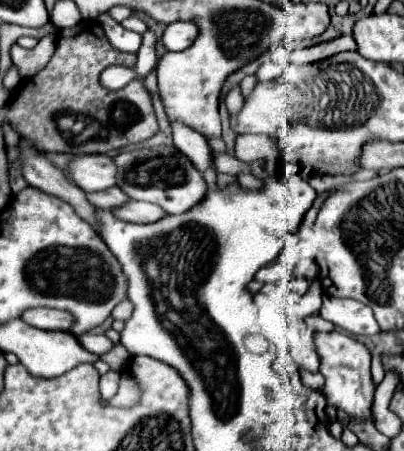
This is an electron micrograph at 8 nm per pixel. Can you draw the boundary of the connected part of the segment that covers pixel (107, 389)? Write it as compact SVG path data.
M108 371L106 375L102 375L102 379L100 379L100 395L102 395L104 401L110 401L116 395L118 379L120 379L118 371Z

